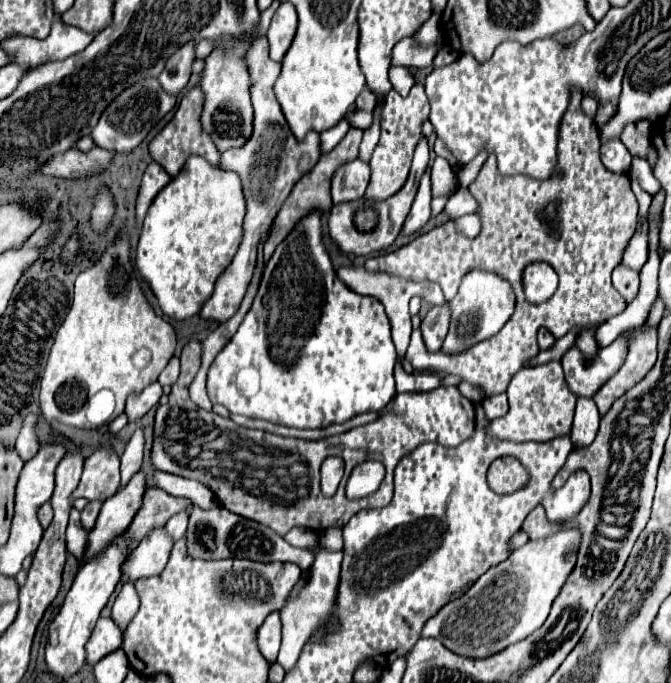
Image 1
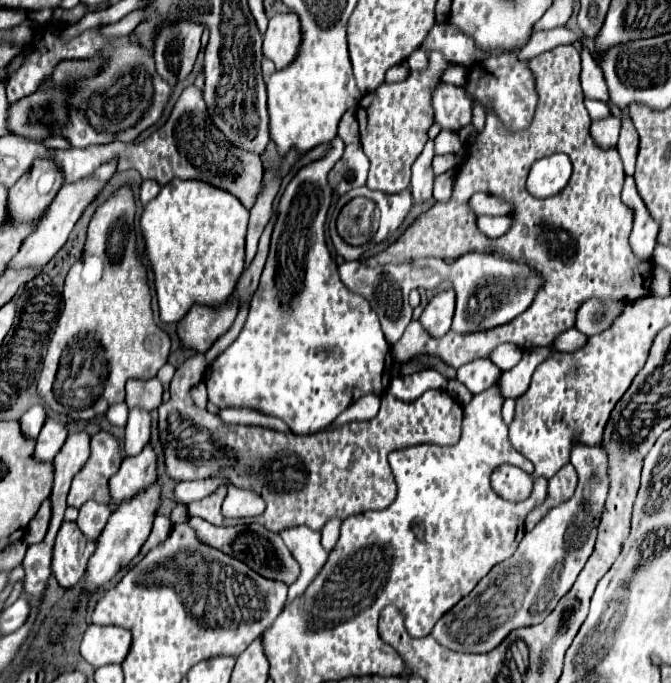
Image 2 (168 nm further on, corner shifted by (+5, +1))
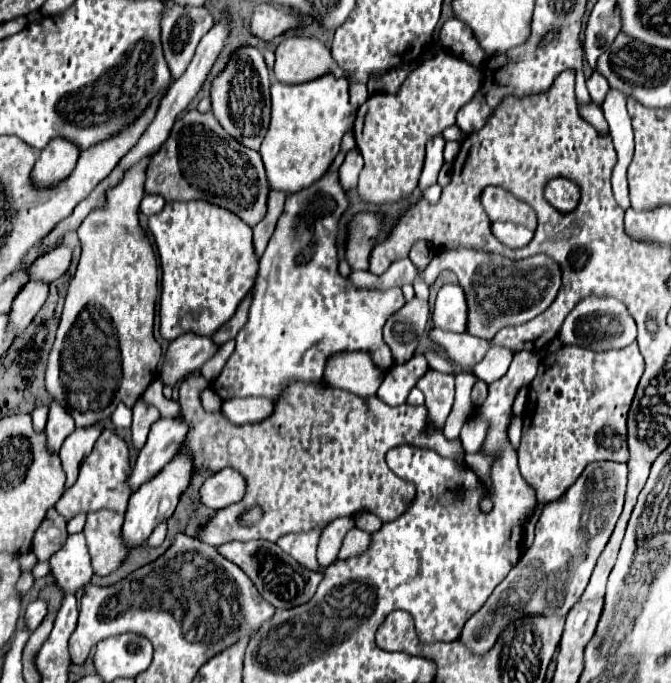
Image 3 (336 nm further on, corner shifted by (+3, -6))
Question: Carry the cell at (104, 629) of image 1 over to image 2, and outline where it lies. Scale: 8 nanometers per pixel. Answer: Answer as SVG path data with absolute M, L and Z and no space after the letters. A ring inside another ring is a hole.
M90 625L80 643L82 657L92 667L102 667L108 663L122 663L130 649L130 631L122 627Z

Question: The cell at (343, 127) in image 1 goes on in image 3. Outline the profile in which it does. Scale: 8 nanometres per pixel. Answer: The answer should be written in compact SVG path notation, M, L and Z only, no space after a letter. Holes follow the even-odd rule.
M328 172L310 188L290 194L286 198L284 212L276 224L266 252L260 258L258 278L252 288L250 318L236 336L234 354L226 362L220 378L216 378L214 382L214 390L222 400L264 396L276 402L282 392L282 384L290 380L314 382L322 378L326 360L332 354L356 350L380 354L386 350L386 344L382 340L382 328L386 320L406 304L406 300L400 288L362 290L356 288L348 278L340 276L336 234L340 218L348 206L350 200L346 196L346 190L338 184L338 172Z

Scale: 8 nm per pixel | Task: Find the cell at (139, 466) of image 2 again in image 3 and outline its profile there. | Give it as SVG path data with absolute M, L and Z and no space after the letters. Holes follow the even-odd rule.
M160 418L148 434L144 450L140 450L136 466L132 468L130 486L136 490L154 478L180 450L188 434L188 424L180 418Z

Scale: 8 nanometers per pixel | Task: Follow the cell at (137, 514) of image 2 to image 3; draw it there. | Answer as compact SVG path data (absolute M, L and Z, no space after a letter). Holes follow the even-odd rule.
M184 450L170 464L166 464L162 468L162 472L158 472L158 476L154 476L146 484L142 484L130 496L130 504L128 504L128 510L126 510L126 522L124 522L124 528L122 528L122 538L124 538L128 548L146 542L148 536L152 534L152 530L158 526L158 522L162 522L162 520L166 520L166 518L170 518L174 514L180 496L184 494L184 490L188 488L188 484L192 480L192 472L194 470L192 470L192 462L190 460L192 460L192 454L188 454Z

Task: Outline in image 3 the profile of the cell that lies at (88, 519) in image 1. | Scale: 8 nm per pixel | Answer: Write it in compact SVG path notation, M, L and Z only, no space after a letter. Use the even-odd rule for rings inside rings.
M98 510L88 514L84 534L92 556L92 568L98 576L108 576L120 568L128 556L128 548L122 542L124 514L112 510Z

